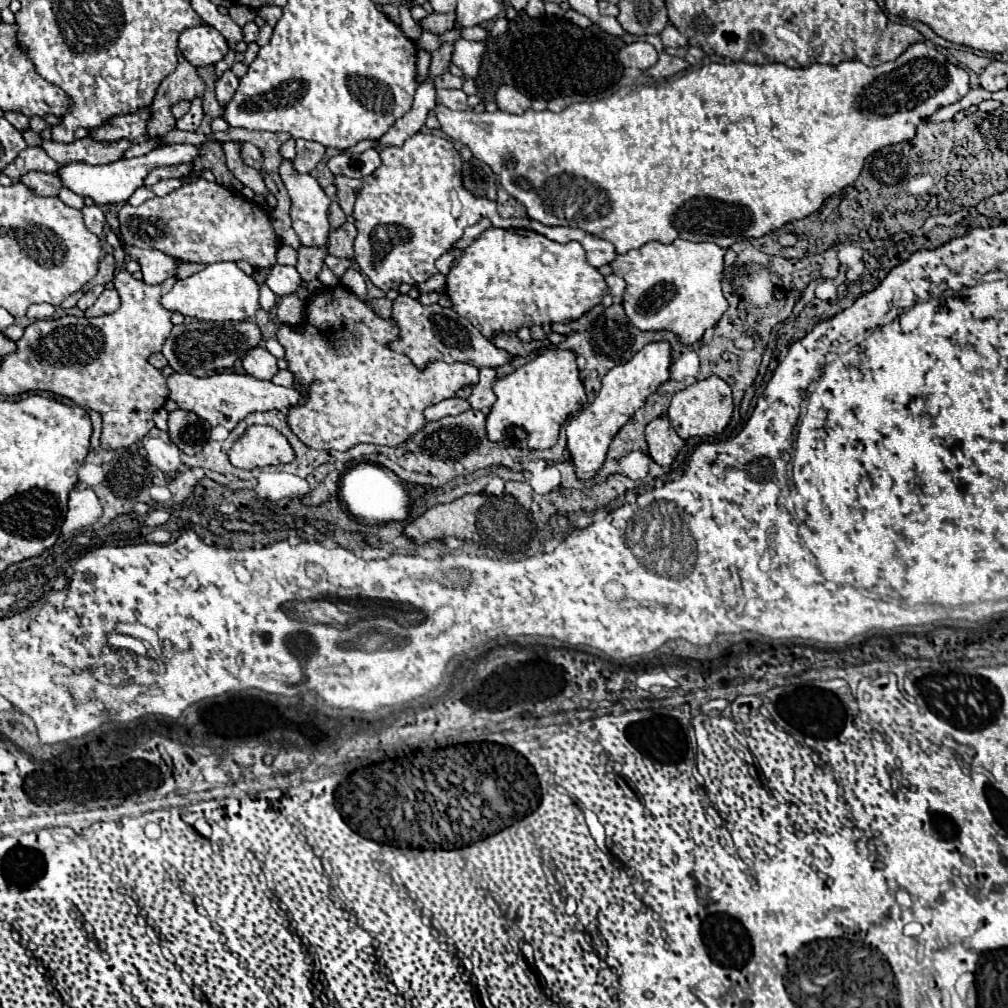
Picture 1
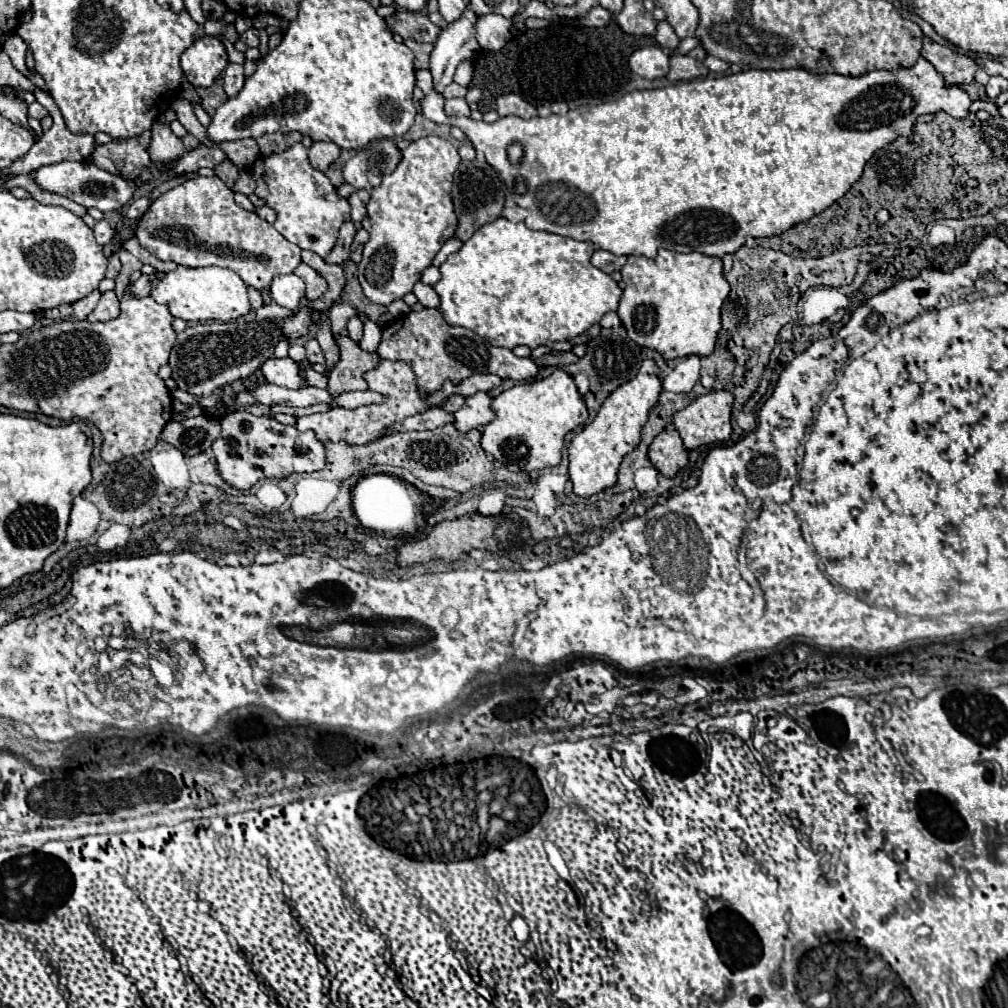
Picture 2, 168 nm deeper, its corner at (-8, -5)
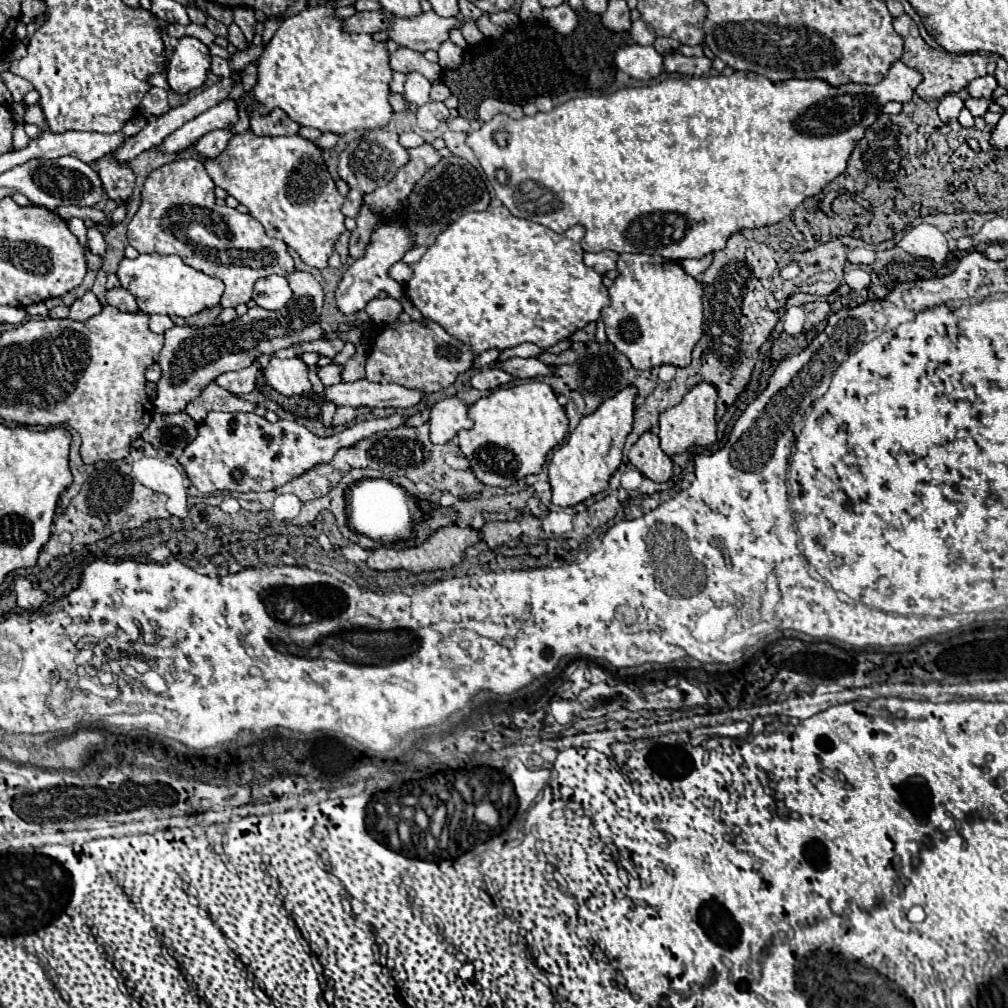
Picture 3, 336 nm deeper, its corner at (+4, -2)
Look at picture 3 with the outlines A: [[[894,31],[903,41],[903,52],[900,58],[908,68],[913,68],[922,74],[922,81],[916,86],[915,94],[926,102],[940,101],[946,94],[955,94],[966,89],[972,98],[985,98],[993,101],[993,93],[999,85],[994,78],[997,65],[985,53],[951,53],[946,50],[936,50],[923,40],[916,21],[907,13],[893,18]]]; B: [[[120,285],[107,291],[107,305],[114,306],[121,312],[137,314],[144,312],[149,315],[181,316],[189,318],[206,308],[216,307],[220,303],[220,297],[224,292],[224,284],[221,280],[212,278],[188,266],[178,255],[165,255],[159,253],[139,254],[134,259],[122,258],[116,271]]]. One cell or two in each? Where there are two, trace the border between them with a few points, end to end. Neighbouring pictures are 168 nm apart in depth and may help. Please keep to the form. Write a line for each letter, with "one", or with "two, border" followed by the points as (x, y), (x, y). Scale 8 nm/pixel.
A: two, border (993, 75), (987, 74), (975, 77), (964, 88)
B: two, border (119, 286), (123, 287), (136, 300), (141, 311)

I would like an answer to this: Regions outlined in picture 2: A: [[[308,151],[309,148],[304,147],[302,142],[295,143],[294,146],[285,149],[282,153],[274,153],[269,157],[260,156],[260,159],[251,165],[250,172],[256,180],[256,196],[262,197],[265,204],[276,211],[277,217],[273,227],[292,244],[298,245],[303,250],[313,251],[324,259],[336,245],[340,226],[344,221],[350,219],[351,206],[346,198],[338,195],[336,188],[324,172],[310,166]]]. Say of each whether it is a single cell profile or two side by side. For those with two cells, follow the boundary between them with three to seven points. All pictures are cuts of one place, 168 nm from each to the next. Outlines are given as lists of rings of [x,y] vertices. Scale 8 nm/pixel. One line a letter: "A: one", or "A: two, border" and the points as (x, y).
A: one

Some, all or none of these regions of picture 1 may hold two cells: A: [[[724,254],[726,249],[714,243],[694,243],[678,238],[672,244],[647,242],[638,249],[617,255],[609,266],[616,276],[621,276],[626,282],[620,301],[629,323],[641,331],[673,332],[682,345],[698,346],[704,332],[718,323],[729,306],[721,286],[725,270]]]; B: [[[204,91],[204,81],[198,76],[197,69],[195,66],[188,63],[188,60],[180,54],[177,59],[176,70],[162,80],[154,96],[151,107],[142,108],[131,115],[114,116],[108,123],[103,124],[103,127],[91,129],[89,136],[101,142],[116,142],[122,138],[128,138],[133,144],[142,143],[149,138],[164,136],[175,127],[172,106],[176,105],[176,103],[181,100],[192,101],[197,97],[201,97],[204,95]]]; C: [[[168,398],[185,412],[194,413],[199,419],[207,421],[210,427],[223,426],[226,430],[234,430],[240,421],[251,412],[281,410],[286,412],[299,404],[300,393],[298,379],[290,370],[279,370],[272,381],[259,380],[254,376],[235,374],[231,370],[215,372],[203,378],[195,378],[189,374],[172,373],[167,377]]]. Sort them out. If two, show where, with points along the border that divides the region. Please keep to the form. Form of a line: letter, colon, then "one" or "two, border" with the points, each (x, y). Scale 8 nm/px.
A: one
B: two, border (149, 108), (147, 119), (144, 122), (145, 131), (149, 137)
C: two, border (270, 381), (286, 387), (295, 386), (297, 388)

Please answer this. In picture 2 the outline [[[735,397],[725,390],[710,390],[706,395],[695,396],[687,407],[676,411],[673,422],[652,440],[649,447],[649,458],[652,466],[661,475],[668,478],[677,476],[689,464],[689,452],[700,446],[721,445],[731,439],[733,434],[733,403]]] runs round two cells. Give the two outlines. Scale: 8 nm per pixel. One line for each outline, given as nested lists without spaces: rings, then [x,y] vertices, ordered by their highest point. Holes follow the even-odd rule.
[[[710,390],[706,395],[695,396],[687,407],[674,413],[674,426],[688,452],[700,446],[721,445],[731,439],[734,400],[735,397],[728,391]]]
[[[673,422],[652,440],[648,452],[652,466],[668,478],[677,476],[689,464],[689,452]]]

